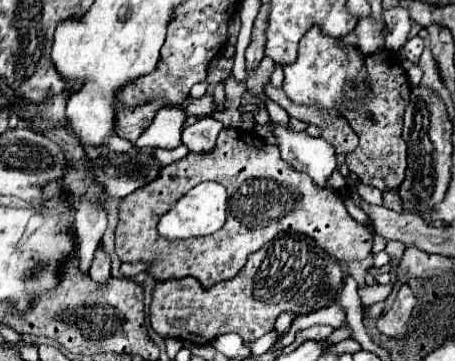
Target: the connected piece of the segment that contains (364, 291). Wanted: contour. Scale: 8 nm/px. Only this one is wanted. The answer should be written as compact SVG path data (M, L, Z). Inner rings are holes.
M391 283L385 285L374 285L368 286L367 284L363 284L363 286L359 286L359 298L361 298L361 304L363 306L371 306L371 304L375 304L375 302L381 302L381 300L385 300L389 294L391 294L393 285Z

